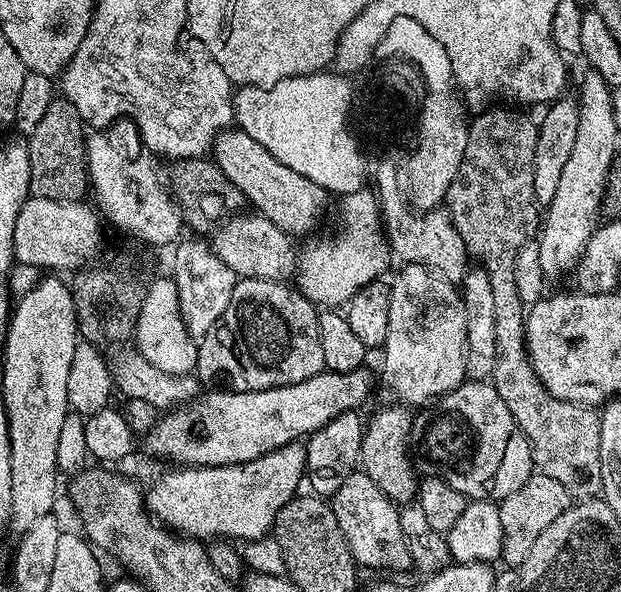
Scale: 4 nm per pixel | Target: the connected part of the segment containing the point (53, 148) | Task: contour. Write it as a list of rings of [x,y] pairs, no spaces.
[[[52,98],[42,121],[38,121],[38,126],[26,140],[29,151],[28,193],[31,198],[78,203],[85,198],[84,194],[89,194],[88,162],[84,156],[86,125],[69,99]]]

